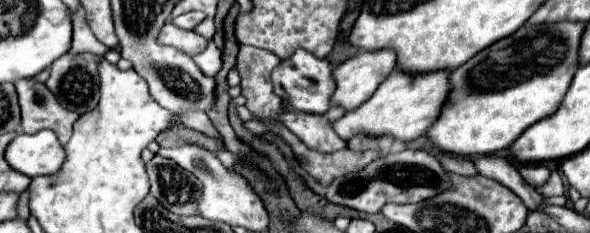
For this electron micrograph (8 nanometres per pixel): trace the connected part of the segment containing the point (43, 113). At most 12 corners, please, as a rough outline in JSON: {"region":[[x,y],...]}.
{"region":[[20,79],[22,131],[50,129],[66,145],[80,115],[46,85]]}

